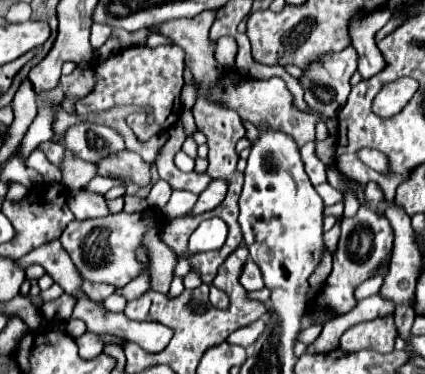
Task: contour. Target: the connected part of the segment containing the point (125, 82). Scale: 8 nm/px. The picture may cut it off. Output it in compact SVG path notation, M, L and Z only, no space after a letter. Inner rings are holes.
M169 45L169 47L129 47L123 49L115 55L111 55L107 61L97 63L97 75L99 81L95 85L95 89L77 103L77 114L86 114L88 111L103 111L110 109L113 105L151 105L155 111L155 121L153 123L145 123L143 113L135 113L127 117L127 125L135 131L135 135L139 135L141 141L153 137L155 133L161 133L167 129L167 121L169 115L171 119L179 119L179 111L177 105L179 101L179 93L183 87L183 51L181 47Z

